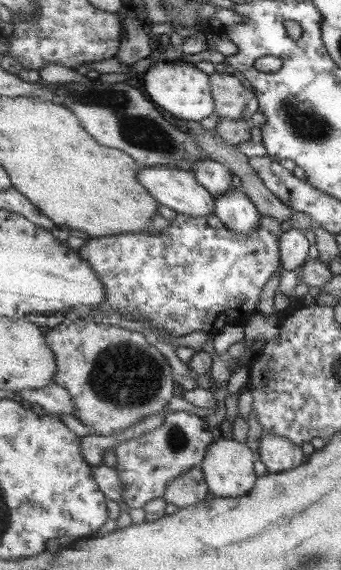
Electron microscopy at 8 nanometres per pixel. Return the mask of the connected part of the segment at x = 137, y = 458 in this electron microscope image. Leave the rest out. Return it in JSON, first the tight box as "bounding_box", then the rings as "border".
{"bounding_box":[116,412,218,509],"border":[[[172,412],[168,414],[164,426],[124,441],[116,450],[121,458],[117,469],[124,479],[125,501],[132,508],[140,509],[154,499],[164,498],[172,481],[178,479],[182,473],[203,465],[208,449],[217,440],[217,436],[218,431],[210,429],[203,417],[188,412]]]}

